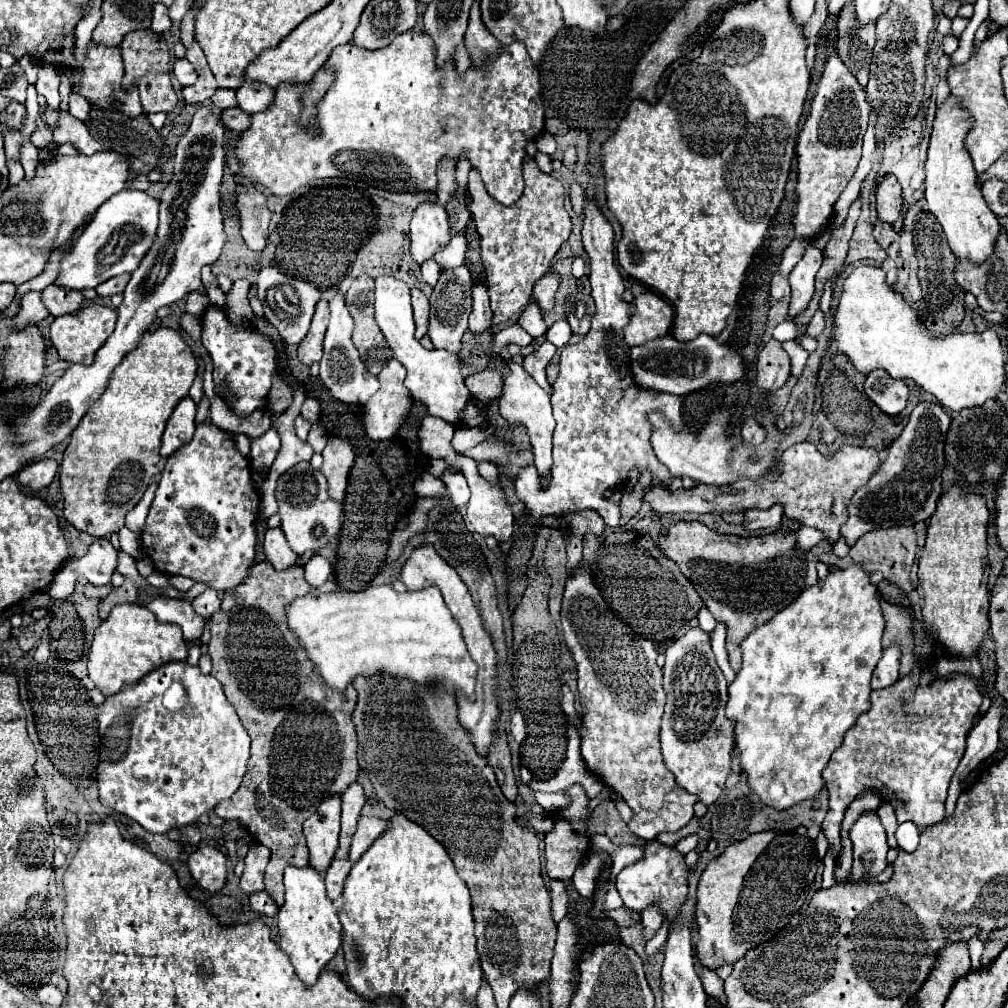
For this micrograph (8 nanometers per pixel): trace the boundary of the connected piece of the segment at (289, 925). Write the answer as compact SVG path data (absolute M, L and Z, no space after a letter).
M289 865L285 869L285 903L279 907L279 947L289 957L295 973L307 985L313 985L321 969L333 959L341 945L339 909L329 901L325 893L323 875L311 867Z

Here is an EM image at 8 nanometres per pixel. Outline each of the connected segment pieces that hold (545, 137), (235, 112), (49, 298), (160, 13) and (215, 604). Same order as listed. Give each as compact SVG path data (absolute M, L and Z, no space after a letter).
M543 131L539 137L537 137L537 149L541 151L541 153L547 153L547 155L553 155L555 153L555 137L551 135L551 133L547 133L547 131Z
M229 107L221 111L221 121L225 123L227 129L241 133L251 125L251 115L243 113L239 107Z
M49 285L49 287L45 287L45 291L41 291L41 297L43 297L47 311L55 317L75 313L83 303L81 291L67 291L67 287Z
M153 3L153 19L151 19L151 31L165 33L171 29L171 19L167 15L167 7L163 3Z
M205 591L197 597L197 615L199 617L211 617L215 611L219 611L219 605L221 605L221 595L219 591Z

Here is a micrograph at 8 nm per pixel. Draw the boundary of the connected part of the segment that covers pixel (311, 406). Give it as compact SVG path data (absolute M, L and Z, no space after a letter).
M307 397L305 403L303 403L303 407L301 407L301 415L303 415L307 421L315 423L315 421L319 419L319 403L317 403L315 399Z

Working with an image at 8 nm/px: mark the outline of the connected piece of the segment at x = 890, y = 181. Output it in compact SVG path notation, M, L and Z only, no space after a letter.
M887 175L877 185L877 215L885 223L895 223L901 217L903 193L897 177Z

